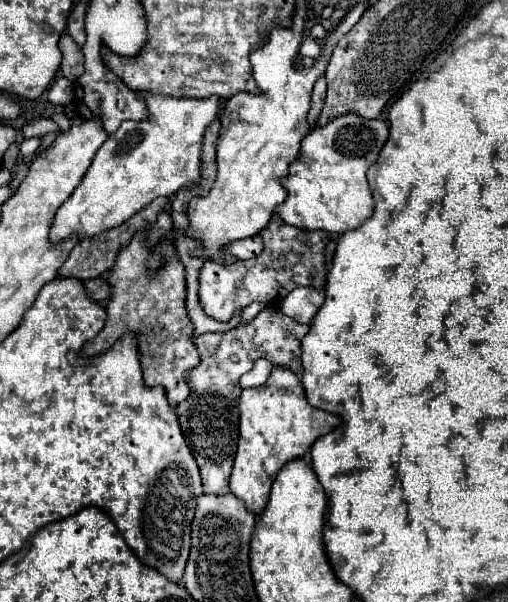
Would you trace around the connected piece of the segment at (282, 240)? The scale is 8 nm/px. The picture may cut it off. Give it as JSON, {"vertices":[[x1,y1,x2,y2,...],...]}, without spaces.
{"vertices":[[278,214,272,216,270,224,262,230,264,250,252,260,236,260,232,264,220,264,216,260,206,260,200,270,200,304,204,312,218,320,228,322,234,312,250,306,252,302,280,304,288,292,298,286,308,286,322,290,326,284,326,256,324,248,330,240,328,232,314,232,314,236,306,230,298,230,294,226,284,224]]}

